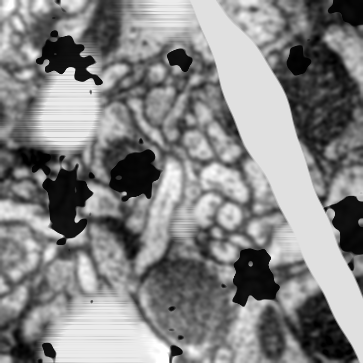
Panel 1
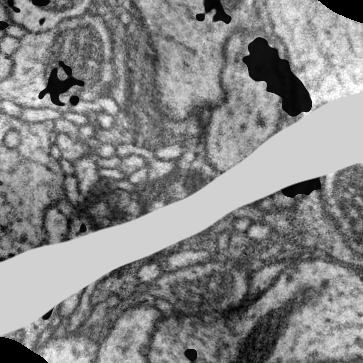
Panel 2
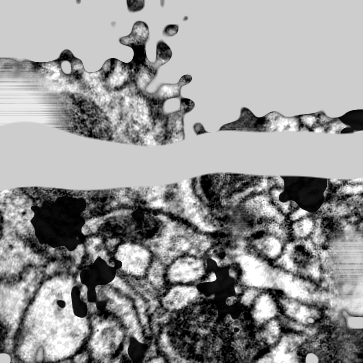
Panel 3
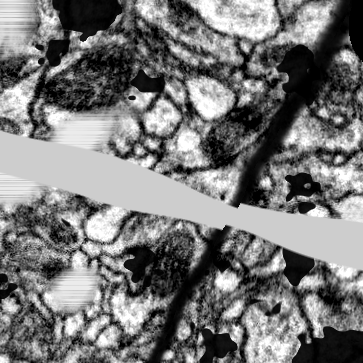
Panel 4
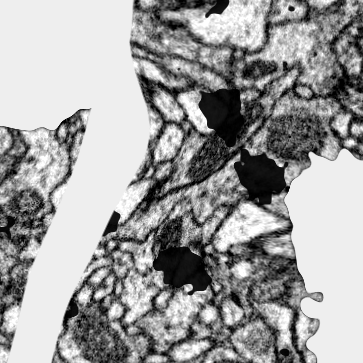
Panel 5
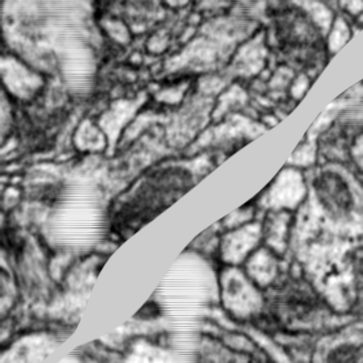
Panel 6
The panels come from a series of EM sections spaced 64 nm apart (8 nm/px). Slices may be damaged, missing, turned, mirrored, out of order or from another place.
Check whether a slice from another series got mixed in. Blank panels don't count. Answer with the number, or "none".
2

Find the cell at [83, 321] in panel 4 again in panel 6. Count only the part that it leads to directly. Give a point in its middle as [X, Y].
[297, 90]

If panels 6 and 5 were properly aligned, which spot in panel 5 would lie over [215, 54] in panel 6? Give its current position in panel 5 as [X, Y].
[166, 301]

